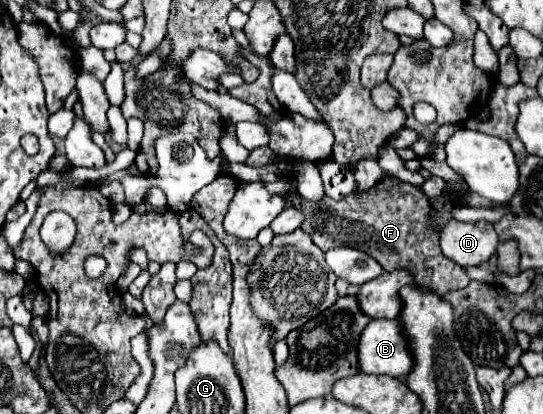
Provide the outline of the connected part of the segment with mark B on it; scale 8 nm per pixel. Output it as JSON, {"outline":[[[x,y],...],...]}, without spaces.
{"outline":[[[373,319],[359,339],[359,369],[367,375],[407,377],[413,357],[401,333],[399,319]]]}

